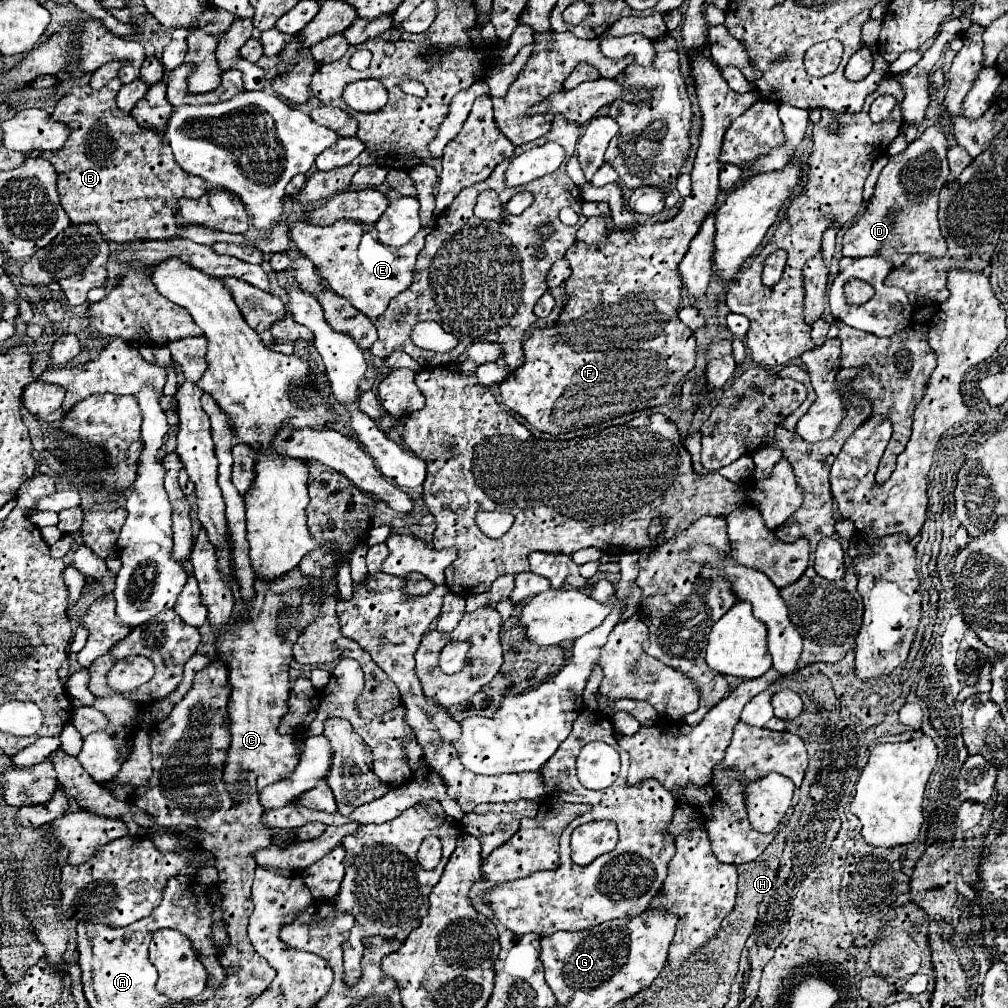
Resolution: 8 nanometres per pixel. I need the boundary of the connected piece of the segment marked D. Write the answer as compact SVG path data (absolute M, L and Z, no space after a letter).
M945 116L937 120L937 124L929 126L921 138L913 140L907 150L889 158L889 164L879 174L875 184L875 192L869 200L869 206L863 216L857 218L843 234L843 254L862 258L881 256L889 259L895 250L919 250L919 254L943 256L947 252L945 238L939 230L937 210L939 210L939 190L947 182L949 166L947 166L947 128L949 122Z

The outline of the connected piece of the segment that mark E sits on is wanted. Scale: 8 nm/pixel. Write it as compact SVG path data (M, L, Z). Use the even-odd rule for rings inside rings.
M303 220L293 226L291 238L297 250L311 262L315 262L317 272L329 282L331 290L347 298L359 312L363 312L371 322L375 322L377 316L387 310L391 298L409 288L415 260L423 250L425 238L431 230L433 224L421 228L409 244L393 248L377 240L377 228L373 224L339 220L335 222L335 226L313 226Z

